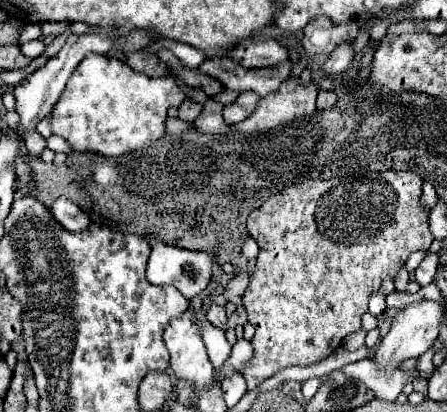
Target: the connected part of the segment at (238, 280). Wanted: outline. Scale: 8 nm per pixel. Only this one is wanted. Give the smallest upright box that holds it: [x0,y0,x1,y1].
[223,271,249,305]

